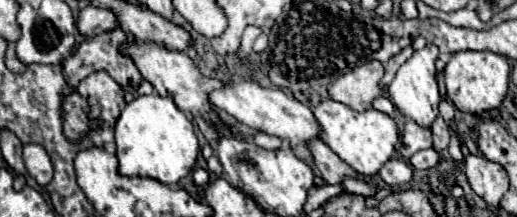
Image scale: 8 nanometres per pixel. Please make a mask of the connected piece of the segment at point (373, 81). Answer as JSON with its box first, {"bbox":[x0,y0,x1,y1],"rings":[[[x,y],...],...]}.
{"bbox":[330,61,384,111],"rings":[[[368,61],[358,69],[338,77],[334,85],[330,85],[330,97],[342,101],[354,111],[372,109],[372,101],[380,95],[380,81],[384,77],[384,65],[380,61]]]}

